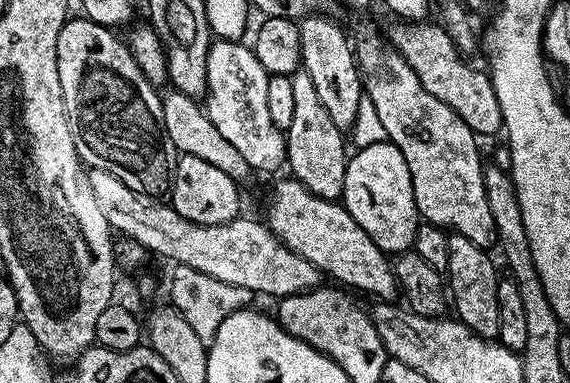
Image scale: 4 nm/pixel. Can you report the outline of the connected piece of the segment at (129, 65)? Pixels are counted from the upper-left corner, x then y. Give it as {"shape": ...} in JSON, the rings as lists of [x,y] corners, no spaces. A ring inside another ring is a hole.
{"shape":[[[80,17],[81,19],[70,18],[63,25],[63,29],[57,38],[57,72],[59,73],[59,85],[65,94],[65,112],[69,118],[71,125],[71,133],[75,141],[75,149],[77,155],[81,158],[82,164],[89,169],[107,169],[107,173],[115,173],[115,177],[119,177],[119,181],[123,181],[123,185],[127,185],[127,189],[135,189],[135,193],[143,193],[144,195],[152,195],[161,197],[170,190],[173,182],[173,173],[177,170],[177,161],[179,152],[173,147],[170,137],[164,129],[163,109],[161,108],[161,98],[158,88],[150,83],[149,78],[139,69],[139,65],[133,59],[133,53],[129,50],[124,42],[121,43],[112,35],[114,33],[108,26],[97,24],[88,17]]]}

